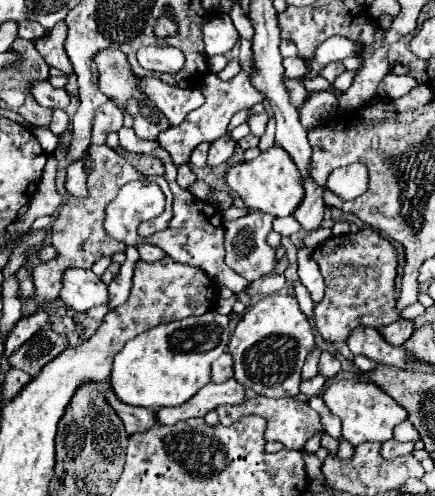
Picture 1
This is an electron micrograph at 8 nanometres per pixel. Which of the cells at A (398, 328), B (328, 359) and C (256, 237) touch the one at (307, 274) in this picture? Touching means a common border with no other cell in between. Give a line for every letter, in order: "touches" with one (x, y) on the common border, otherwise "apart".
A: apart
B: apart
C: apart

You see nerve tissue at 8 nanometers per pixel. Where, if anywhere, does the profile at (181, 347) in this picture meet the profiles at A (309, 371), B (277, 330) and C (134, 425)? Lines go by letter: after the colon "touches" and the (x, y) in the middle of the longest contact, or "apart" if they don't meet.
A: apart
B: touches (229, 340)
C: touches (128, 403)

